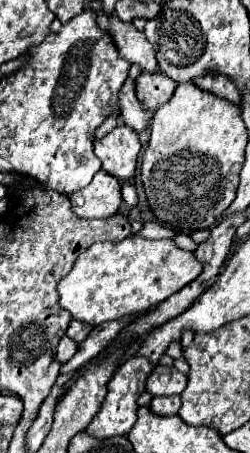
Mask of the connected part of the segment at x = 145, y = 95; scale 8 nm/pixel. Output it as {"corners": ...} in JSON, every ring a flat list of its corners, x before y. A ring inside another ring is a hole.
{"corners":[[143,72,137,78,137,98,141,100,141,104,147,112,155,112,159,106,169,102,175,88,177,88,177,84,165,74]]}

